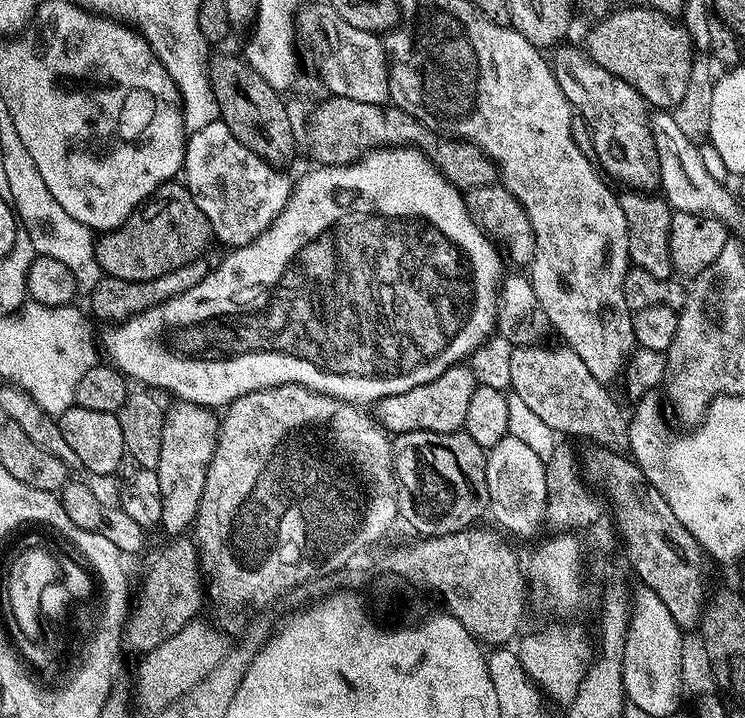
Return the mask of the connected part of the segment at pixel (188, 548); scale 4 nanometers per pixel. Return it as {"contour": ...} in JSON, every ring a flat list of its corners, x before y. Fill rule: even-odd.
{"contour":[[191,539,180,540,173,548,166,549,145,574,144,585,137,596,135,593,134,603,124,621,123,647,135,654,143,654,154,650,154,646,162,646,166,638,174,638,182,626,201,615,200,603,205,600,195,543]]}

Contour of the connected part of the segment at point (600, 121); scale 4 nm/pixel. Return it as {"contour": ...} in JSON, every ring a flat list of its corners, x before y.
{"contour":[[564,46,551,49,552,73,558,86,562,86,562,94,566,94,566,98,578,113,579,119,581,116,588,120,588,128,592,131,590,152,595,163,613,181,621,180,628,184,624,186,629,189,655,189,660,179,660,171,646,112,644,116,645,100,636,93,634,86,630,86,622,77,615,76,609,68,598,66,598,62,591,60,583,47,562,47]]}

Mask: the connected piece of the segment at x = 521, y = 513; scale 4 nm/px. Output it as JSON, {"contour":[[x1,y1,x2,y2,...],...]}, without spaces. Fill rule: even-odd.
{"contour":[[506,435,497,445,487,449,486,482,490,516,497,520,505,533,516,536,532,536,545,523,548,514,546,494,546,462,530,450,530,446,518,442,518,438]]}

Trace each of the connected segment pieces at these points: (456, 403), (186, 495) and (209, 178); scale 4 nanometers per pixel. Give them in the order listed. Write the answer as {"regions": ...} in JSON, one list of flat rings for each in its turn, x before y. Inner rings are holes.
{"regions":[[[463,363,448,368,438,378,426,382,422,386,414,386,414,390,406,390,397,396,388,396,379,401,379,419,389,433,402,432,459,432,466,422,466,412,470,400,474,397,478,383,471,367]],[[173,403,173,408,167,409,164,418,166,435,162,438,162,458,158,458,158,466,154,469,160,493,164,498,162,518,160,524,168,527,172,532,180,532,184,527,191,525,196,519,198,502,202,498,202,486,206,486,206,470,210,458,216,449,216,434,218,431,218,416,213,409,204,408,200,404]],[[221,119,191,133,184,145,183,183,198,202,198,210,206,214,213,237,229,249,254,242,282,214,292,197,294,180,280,171,284,170,242,146]]]}

